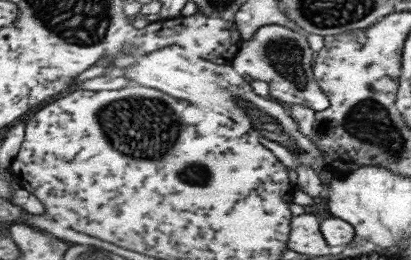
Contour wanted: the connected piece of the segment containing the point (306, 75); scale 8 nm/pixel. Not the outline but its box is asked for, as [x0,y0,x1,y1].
[233,25,329,112]

